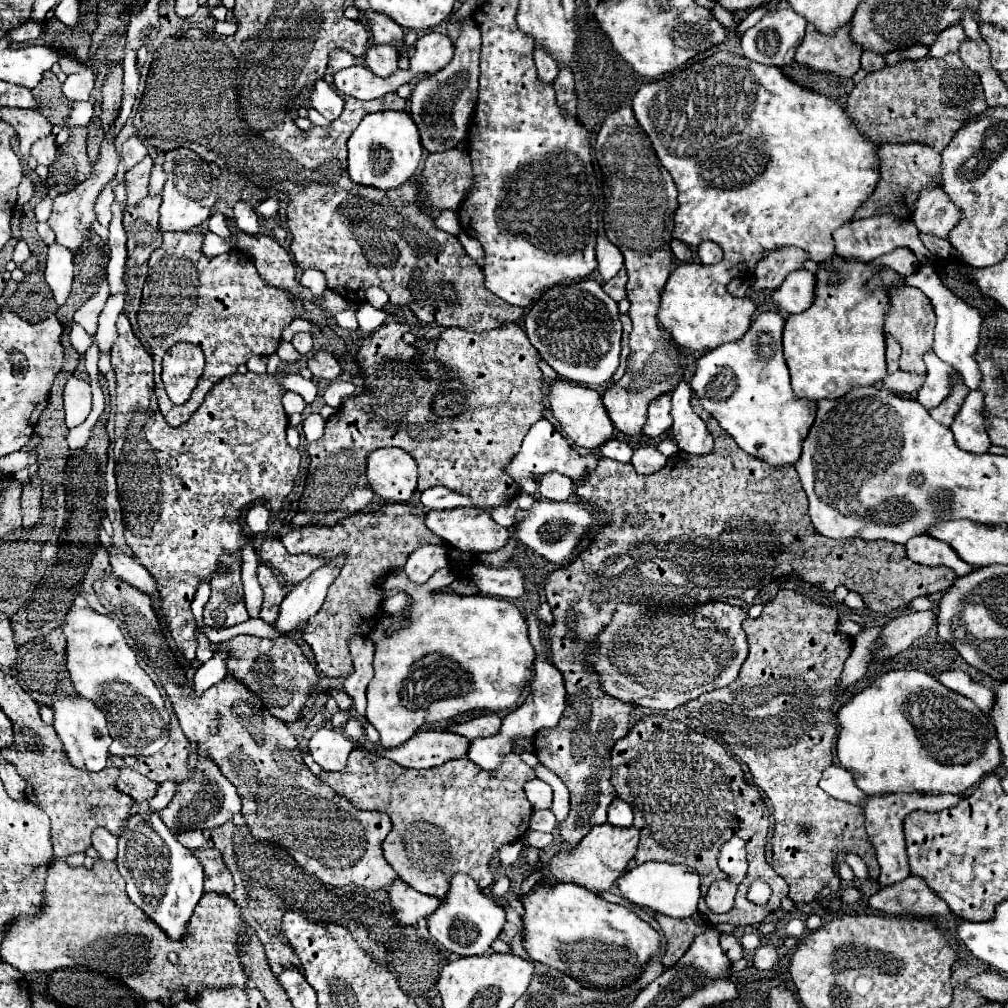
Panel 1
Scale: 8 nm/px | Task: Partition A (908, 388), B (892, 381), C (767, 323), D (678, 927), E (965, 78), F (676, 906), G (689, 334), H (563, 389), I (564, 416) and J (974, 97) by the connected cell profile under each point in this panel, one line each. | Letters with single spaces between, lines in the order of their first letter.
A B
C
D
E J
F
G
H I

